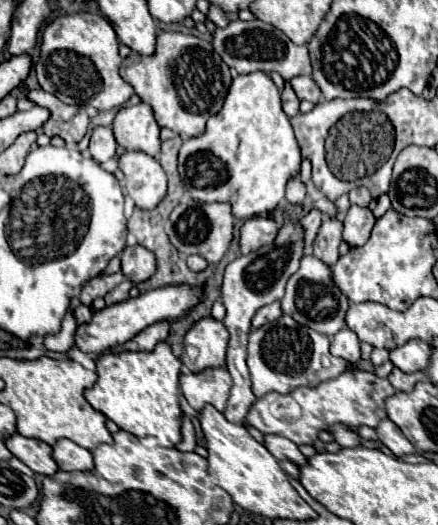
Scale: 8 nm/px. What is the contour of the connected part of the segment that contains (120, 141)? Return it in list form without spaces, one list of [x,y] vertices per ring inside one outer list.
[[[137,103],[119,109],[111,129],[117,145],[125,151],[143,151],[147,155],[159,153],[159,125],[149,105]]]

